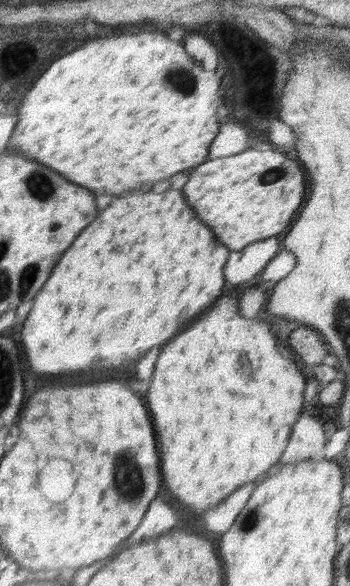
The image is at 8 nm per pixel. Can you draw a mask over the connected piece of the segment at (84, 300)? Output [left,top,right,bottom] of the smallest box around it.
[20,190,231,378]

